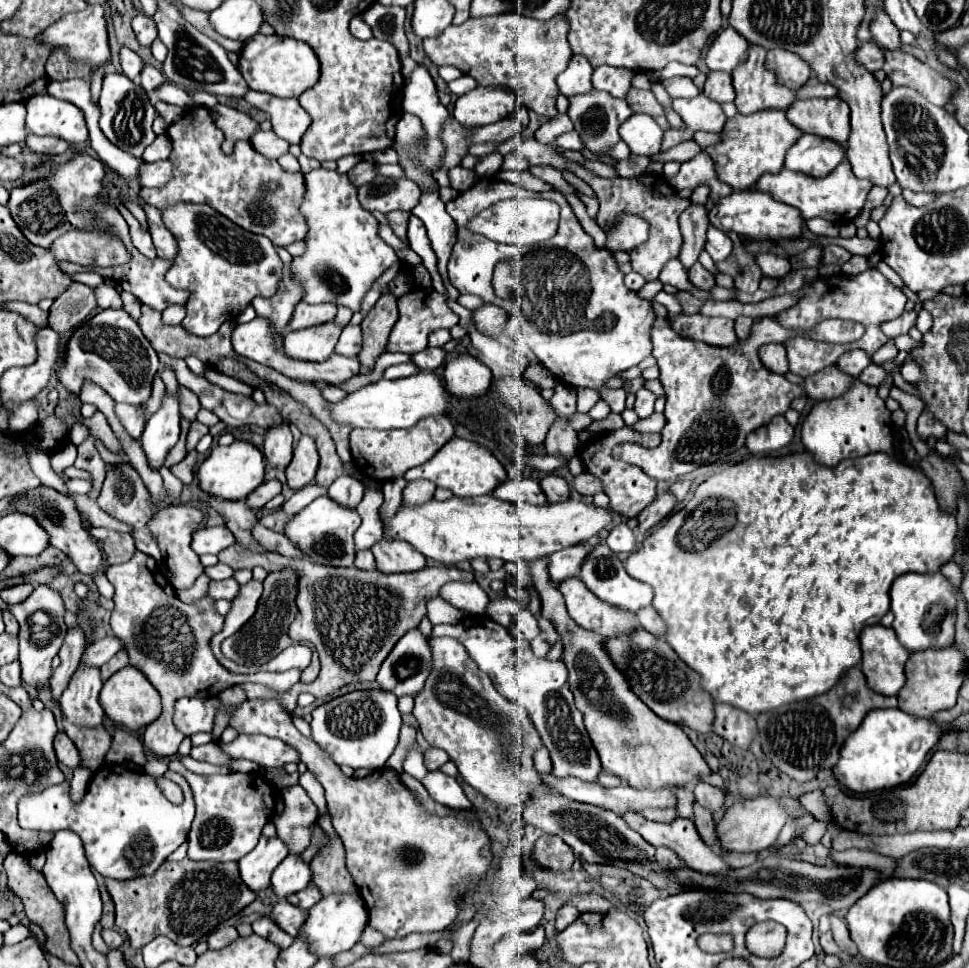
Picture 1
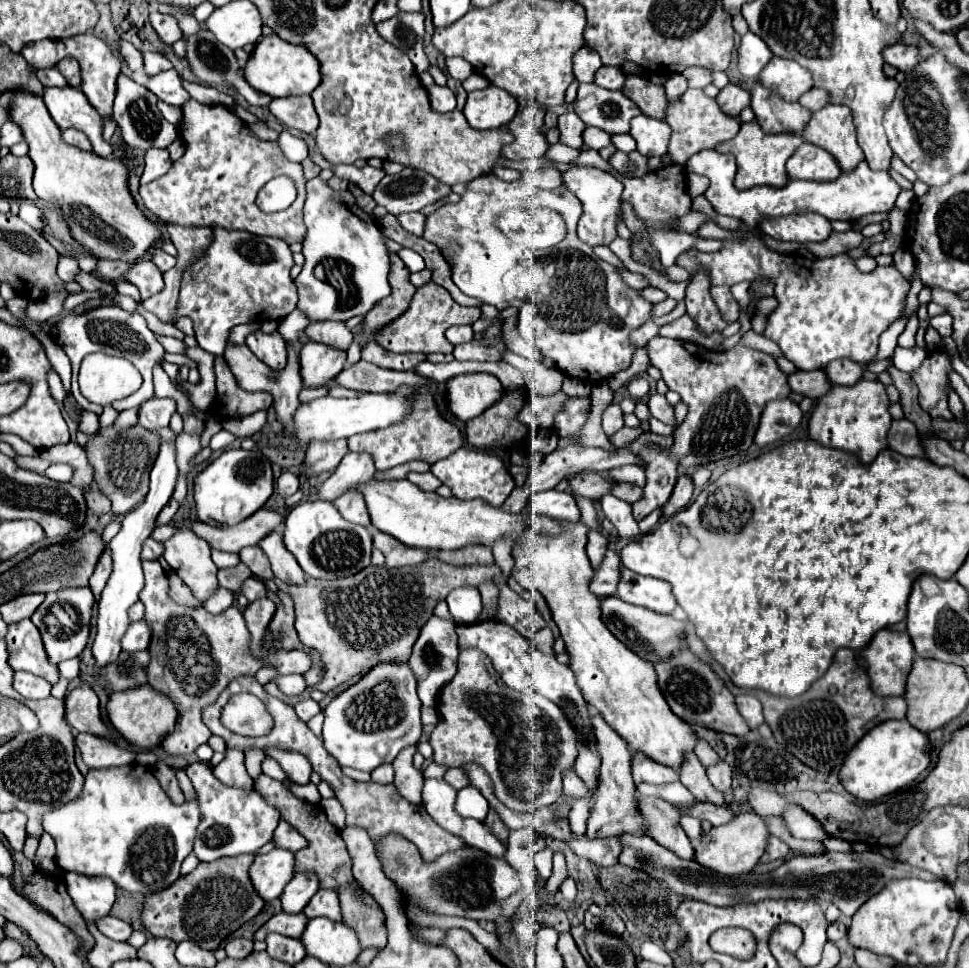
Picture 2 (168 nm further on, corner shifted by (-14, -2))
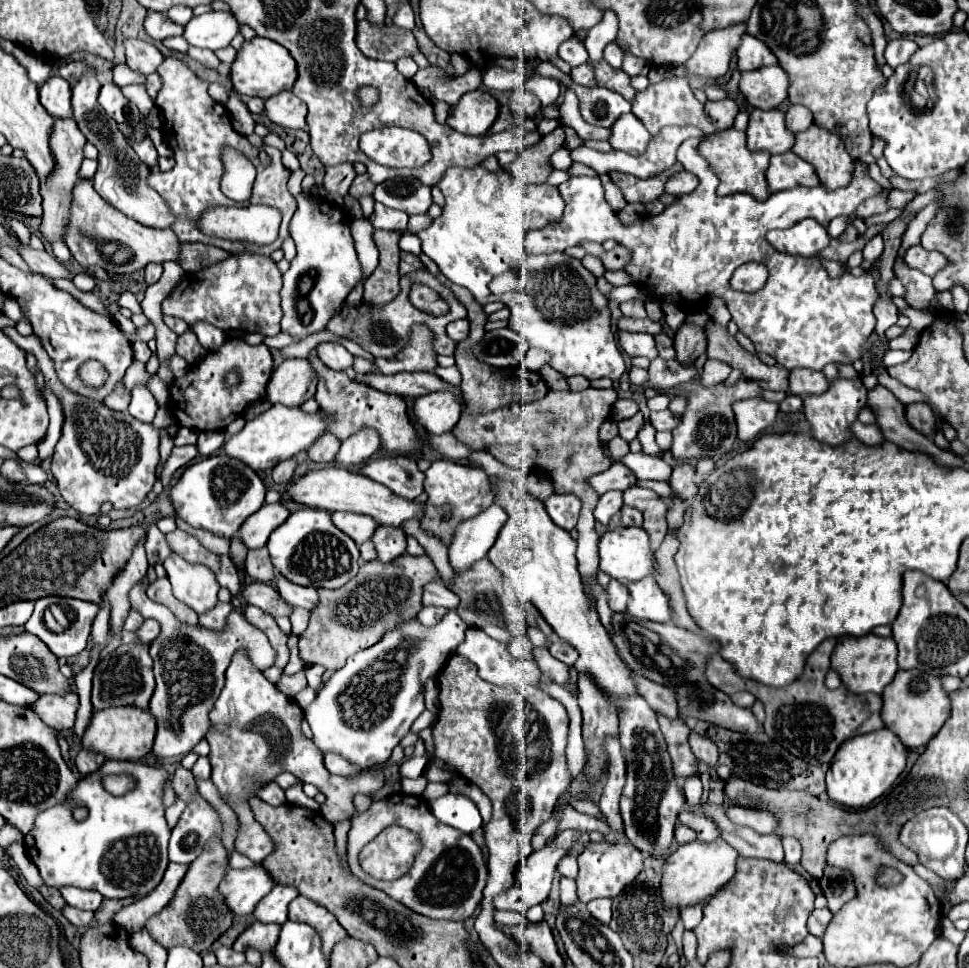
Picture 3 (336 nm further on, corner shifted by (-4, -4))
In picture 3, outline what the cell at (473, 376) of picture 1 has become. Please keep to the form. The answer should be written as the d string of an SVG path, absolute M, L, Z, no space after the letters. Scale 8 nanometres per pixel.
M449 391L429 393L419 397L413 405L415 421L431 435L441 435L451 431L461 415L461 403Z

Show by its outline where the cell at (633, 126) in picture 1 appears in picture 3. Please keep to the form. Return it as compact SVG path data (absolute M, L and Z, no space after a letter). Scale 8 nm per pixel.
M633 113L621 115L621 119L617 119L617 123L613 123L609 131L611 131L609 135L611 147L631 153L631 155L645 153L645 147L651 139L649 131L643 127L643 123Z

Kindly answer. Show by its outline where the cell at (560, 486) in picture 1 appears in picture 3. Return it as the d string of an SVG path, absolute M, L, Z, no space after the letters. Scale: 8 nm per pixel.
M613 463L607 471L599 473L599 475L593 475L589 479L591 487L603 495L611 489L619 489L619 491L627 491L629 487L633 487L637 483L637 477L623 465L623 463Z

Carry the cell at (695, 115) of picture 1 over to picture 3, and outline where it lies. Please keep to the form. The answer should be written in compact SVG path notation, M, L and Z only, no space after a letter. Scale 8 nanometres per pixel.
M671 77L671 79L665 79L661 83L655 83L655 85L649 85L645 91L637 93L635 95L635 101L633 101L633 115L645 125L645 129L651 133L651 135L657 135L661 127L665 125L695 125L699 127L701 131L705 131L705 135L711 135L715 133L717 129L711 125L709 117L705 115L703 111L703 103L699 103L687 83L687 79L681 79L681 77Z

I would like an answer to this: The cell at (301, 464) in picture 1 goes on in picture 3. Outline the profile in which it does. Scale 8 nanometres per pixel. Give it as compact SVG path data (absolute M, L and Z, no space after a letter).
M329 433L329 435L323 435L321 439L317 439L315 447L309 447L307 455L309 455L311 461L327 465L327 463L333 463L339 447L341 447L341 441L333 433Z

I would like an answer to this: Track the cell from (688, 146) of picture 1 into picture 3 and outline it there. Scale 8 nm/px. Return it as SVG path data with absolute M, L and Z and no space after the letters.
M725 129L702 139L697 147L699 154L711 165L715 175L719 177L717 195L731 195L731 193L749 193L757 201L765 201L769 197L765 171L769 167L769 157L765 151L749 151L745 145L745 133L737 129Z

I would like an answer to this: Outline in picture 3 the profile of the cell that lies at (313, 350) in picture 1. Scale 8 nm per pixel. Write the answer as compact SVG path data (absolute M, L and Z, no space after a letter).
M287 359L273 369L265 389L269 403L281 403L287 407L303 405L315 395L317 377L307 359Z

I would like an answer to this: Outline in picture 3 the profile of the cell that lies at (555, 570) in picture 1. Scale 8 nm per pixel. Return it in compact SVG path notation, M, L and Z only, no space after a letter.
M611 579L609 587L607 587L607 595L609 595L609 607L615 611L615 613L627 613L627 603L629 603L629 589Z

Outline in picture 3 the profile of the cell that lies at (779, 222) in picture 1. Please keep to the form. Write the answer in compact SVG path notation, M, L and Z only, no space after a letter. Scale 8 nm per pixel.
M803 219L789 229L769 231L767 241L781 253L799 257L817 257L831 241L827 229L815 219Z

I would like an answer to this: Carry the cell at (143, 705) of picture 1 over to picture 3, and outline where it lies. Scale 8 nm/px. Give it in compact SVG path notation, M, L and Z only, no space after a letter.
M109 707L109 709L93 713L89 727L85 729L81 737L81 743L89 751L105 755L105 759L137 761L137 759L143 759L151 751L155 729L157 725L149 711L141 711L137 707Z

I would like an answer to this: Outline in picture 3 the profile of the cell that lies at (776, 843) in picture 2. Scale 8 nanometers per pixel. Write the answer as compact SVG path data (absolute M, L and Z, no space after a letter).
M703 805L703 811L719 825L721 837L731 847L737 847L739 855L769 859L769 861L783 861L783 847L777 835L761 835L749 827L731 823L725 817L725 805Z

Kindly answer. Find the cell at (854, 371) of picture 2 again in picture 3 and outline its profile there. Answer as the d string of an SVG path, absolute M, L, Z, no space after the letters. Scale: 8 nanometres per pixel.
M793 369L789 371L789 393L807 397L807 395L821 395L829 387L829 381L821 371L813 369Z

